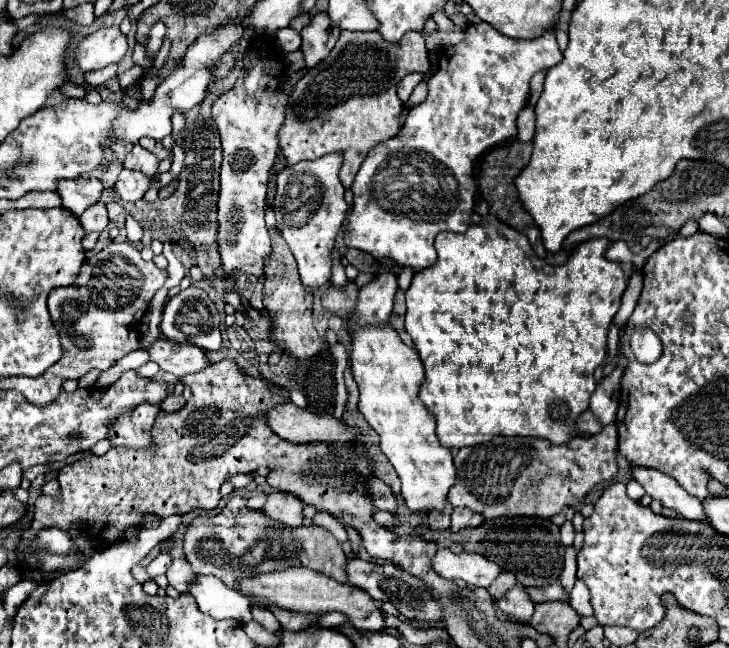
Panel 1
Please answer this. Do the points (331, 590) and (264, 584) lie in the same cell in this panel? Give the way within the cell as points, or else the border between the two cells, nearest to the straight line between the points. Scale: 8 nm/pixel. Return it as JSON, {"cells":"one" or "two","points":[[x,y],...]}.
{"cells":"one","points":[[317,591],[287,588]]}

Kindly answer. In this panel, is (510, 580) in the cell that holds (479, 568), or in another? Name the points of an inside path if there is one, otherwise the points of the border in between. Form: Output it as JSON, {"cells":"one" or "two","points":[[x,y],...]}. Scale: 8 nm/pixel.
{"cells":"two","points":[[488,590],[488,587],[490,587],[490,585],[501,575],[501,570]]}

